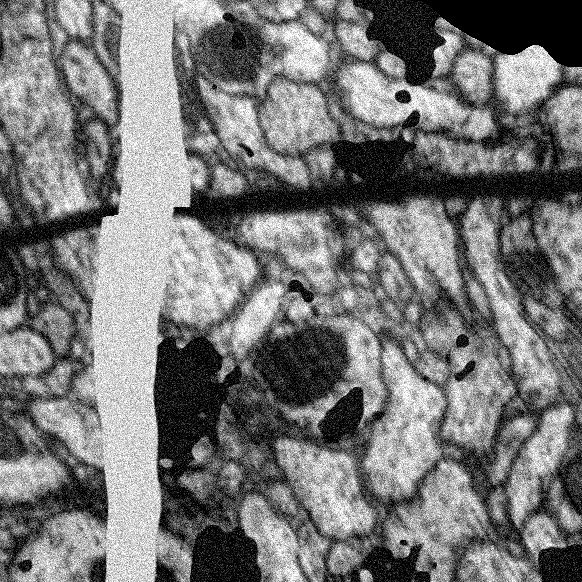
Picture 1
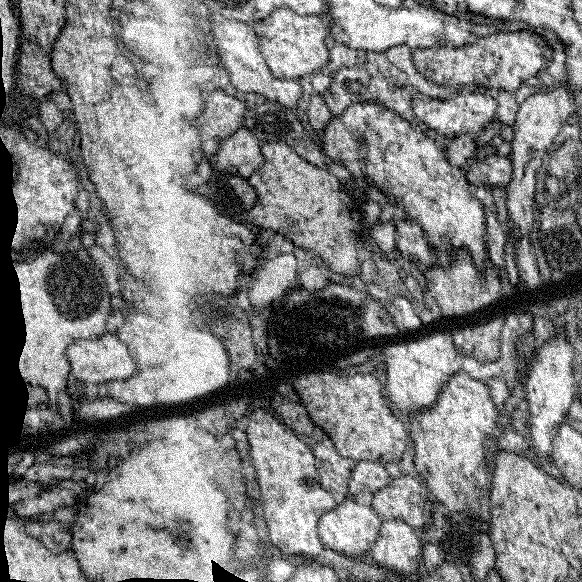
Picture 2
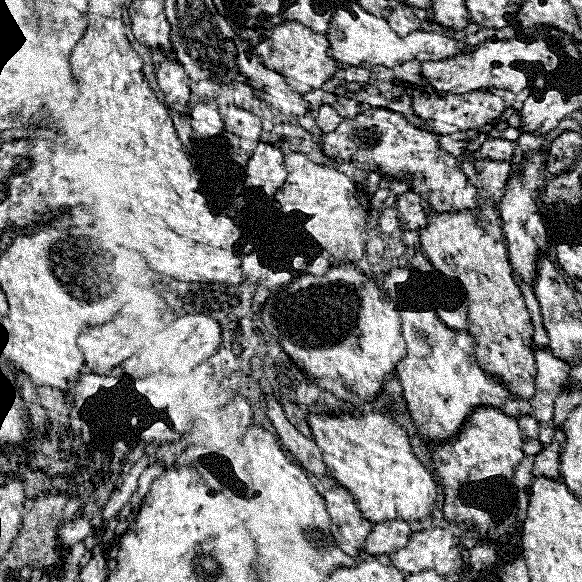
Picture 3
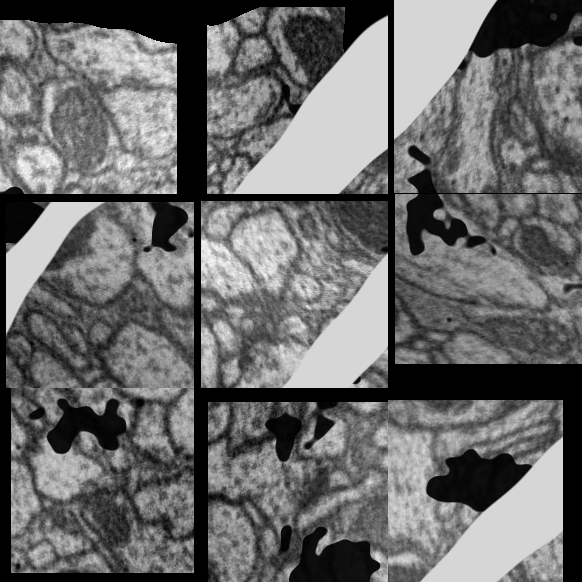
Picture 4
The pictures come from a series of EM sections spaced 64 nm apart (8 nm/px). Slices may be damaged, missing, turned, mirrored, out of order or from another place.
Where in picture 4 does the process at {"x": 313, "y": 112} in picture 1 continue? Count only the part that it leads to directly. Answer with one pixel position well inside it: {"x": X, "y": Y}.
{"x": 156, "y": 122}

